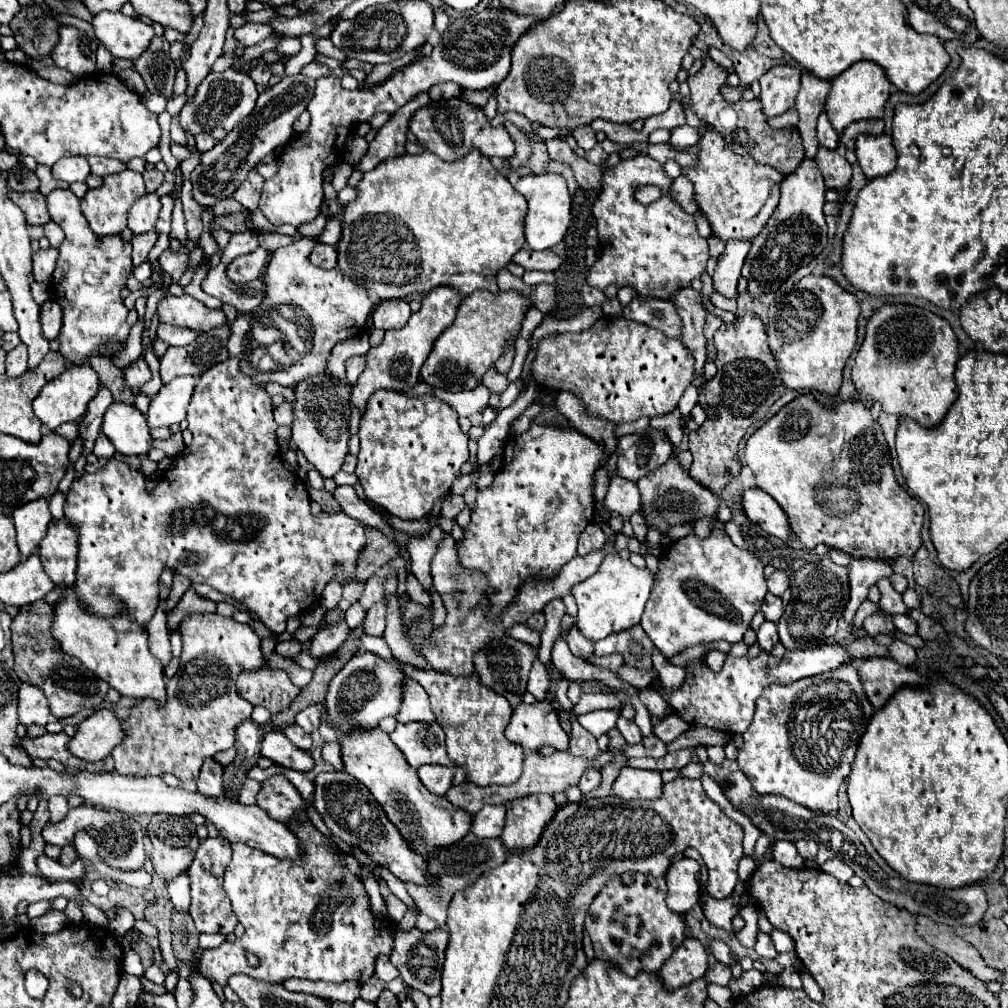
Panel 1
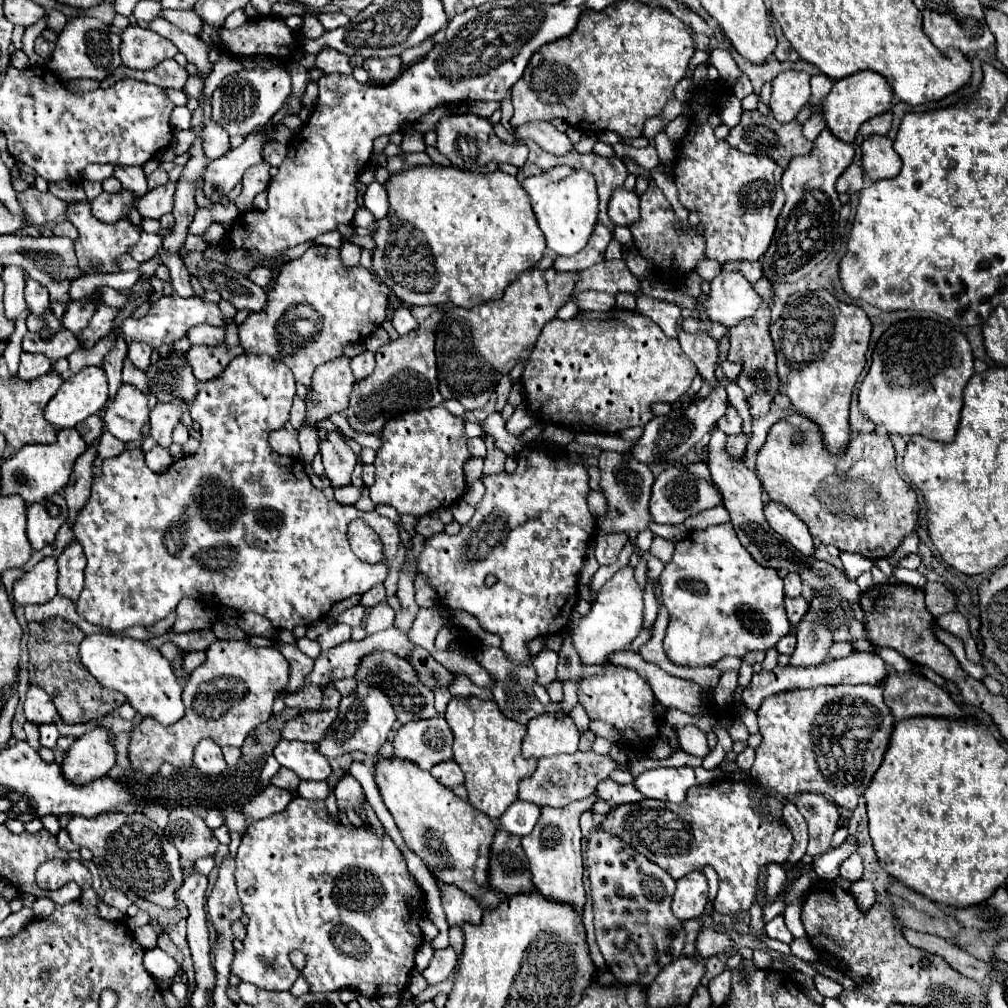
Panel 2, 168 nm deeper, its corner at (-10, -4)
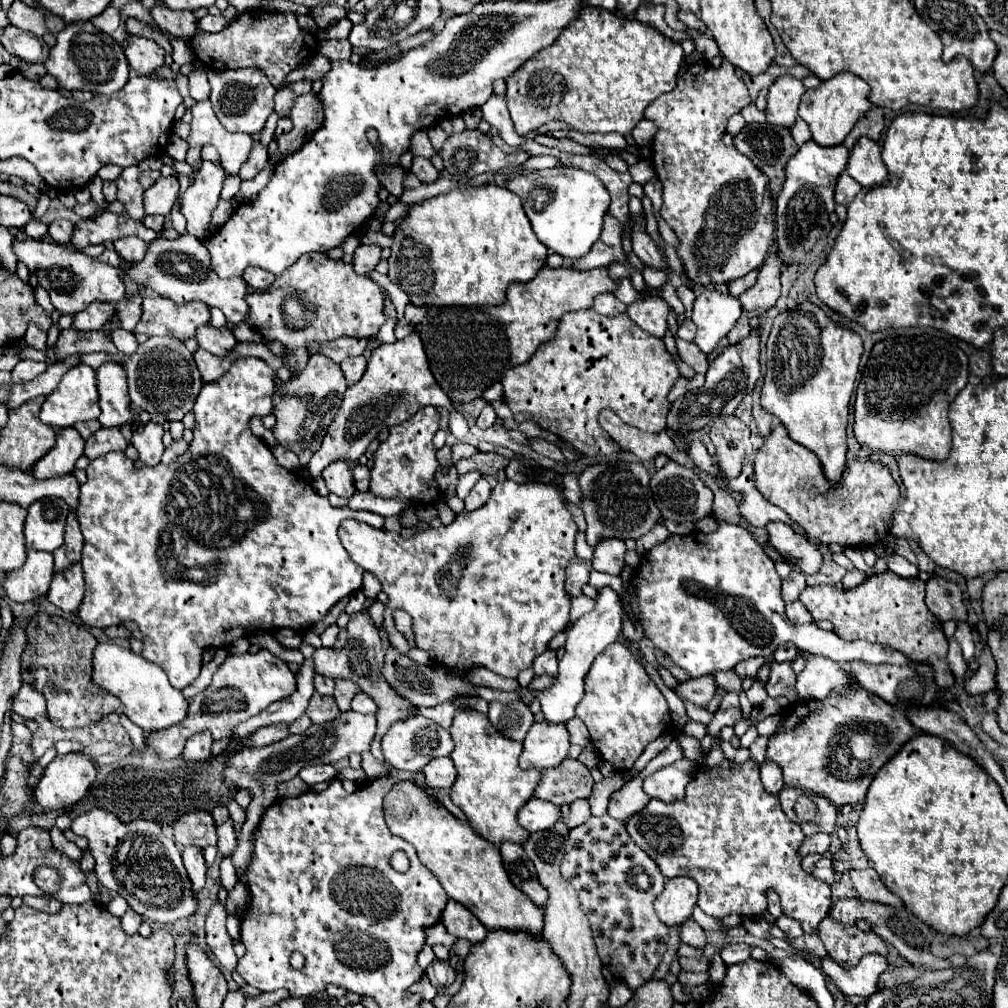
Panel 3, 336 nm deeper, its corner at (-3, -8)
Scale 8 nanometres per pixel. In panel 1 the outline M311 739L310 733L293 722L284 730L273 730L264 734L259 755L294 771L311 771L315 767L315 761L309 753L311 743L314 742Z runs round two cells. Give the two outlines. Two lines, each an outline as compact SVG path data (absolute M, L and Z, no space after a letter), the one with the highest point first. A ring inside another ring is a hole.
M293 722L293 724L288 724L288 727L284 728L283 733L287 736L291 743L295 746L300 747L303 750L309 750L312 746L311 735L304 731L303 728L298 725L298 723Z
M273 730L264 734L259 755L294 771L306 772L315 767L309 750L303 750L291 743L283 730Z

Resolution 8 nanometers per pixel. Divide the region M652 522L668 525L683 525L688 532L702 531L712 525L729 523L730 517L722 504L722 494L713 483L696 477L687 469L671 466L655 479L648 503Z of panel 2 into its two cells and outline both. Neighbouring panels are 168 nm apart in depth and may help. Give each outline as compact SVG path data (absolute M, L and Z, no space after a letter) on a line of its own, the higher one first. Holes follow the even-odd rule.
M671 466L655 479L651 496L648 503L649 516L652 522L668 525L682 525L687 517L697 515L701 511L716 507L722 504L722 494L713 483L696 477L687 469L676 468Z
M721 504L718 506L716 505L716 507L711 507L711 509L701 511L701 513L698 513L697 515L687 517L682 525L688 532L692 532L696 530L702 531L712 525L719 525L727 522L729 523L730 521L727 509L725 509L725 506Z

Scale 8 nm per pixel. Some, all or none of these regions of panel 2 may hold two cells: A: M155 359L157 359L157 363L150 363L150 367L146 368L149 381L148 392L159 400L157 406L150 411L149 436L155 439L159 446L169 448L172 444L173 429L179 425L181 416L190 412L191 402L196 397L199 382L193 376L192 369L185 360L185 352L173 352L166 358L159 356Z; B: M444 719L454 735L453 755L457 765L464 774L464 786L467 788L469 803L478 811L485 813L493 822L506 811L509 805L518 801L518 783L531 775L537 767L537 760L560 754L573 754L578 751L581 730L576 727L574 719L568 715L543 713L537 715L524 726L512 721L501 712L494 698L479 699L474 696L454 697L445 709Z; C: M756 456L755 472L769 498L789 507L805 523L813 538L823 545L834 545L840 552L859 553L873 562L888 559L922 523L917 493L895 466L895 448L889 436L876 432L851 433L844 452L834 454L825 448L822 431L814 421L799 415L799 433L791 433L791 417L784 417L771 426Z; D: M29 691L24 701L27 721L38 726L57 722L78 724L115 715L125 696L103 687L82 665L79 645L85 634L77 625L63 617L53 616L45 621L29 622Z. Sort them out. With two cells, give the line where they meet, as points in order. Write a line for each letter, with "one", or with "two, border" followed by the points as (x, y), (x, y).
A: two, border (159, 402), (172, 401), (178, 397), (190, 402)
B: two, border (526, 726), (526, 731), (521, 739), (521, 752), (526, 757), (533, 757), (536, 760)
C: one
D: two, border (31, 685), (37, 684), (50, 697), (59, 718)

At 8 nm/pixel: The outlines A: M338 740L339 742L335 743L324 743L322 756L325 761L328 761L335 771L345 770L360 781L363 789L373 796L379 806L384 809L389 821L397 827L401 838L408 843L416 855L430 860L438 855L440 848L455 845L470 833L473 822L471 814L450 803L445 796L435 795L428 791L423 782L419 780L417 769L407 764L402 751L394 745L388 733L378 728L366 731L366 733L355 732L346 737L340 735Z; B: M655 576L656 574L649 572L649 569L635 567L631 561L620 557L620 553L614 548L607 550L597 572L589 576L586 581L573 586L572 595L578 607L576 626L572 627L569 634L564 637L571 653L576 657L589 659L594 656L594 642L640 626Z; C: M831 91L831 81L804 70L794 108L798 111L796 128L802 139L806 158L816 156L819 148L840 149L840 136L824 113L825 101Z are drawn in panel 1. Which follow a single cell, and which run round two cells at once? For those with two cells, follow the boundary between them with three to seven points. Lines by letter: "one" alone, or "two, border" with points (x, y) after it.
A: two, border (339, 742), (341, 756), (344, 769)
B: two, border (576, 625), (579, 632), (593, 642)
C: two, border (823, 112), (817, 117), (815, 124), (815, 132), (820, 147)

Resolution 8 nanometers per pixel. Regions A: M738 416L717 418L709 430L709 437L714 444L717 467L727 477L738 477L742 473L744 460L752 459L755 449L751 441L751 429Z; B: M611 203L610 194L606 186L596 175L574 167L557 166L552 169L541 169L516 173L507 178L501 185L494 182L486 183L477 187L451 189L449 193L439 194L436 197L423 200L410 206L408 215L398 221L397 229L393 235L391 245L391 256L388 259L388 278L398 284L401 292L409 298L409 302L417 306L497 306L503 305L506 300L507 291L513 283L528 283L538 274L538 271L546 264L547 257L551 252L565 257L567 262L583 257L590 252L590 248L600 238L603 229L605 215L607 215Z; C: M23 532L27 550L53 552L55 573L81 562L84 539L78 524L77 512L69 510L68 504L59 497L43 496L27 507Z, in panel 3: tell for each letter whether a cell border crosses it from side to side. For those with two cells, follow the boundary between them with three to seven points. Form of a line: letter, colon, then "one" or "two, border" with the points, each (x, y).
A: one
B: two, border (502, 186), (511, 190), (520, 199), (522, 210), (529, 220), (533, 233), (550, 252)
C: two, border (69, 510), (64, 525), (64, 540), (53, 552)

